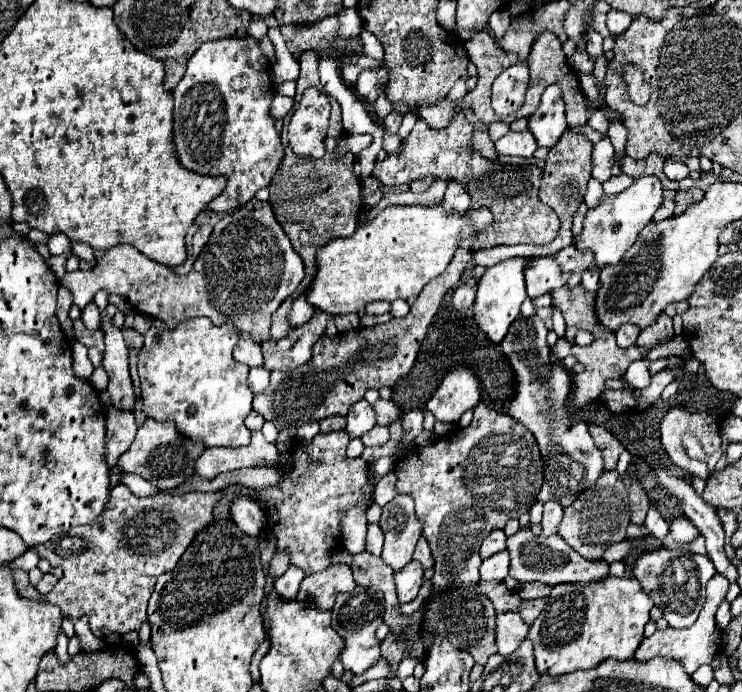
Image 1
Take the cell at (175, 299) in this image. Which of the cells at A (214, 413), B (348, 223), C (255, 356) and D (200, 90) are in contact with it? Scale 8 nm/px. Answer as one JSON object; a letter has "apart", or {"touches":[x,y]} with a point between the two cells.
{"A":{"touches":[210,321]},"B":{"touches":[296,253]},"C":{"touches":[251,340]},"D":{"touches":[240,206]}}

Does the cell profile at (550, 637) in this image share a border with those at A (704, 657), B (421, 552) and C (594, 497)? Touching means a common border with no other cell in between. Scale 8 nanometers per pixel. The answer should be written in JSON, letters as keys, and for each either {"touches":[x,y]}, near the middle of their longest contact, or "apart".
{"A":{"touches":[637,647]},"B":"apart","C":"apart"}

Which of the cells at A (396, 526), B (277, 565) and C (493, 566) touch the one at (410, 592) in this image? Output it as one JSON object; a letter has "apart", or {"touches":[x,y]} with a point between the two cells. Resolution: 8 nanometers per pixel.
{"A":{"touches":[403,567]},"B":"apart","C":"apart"}

